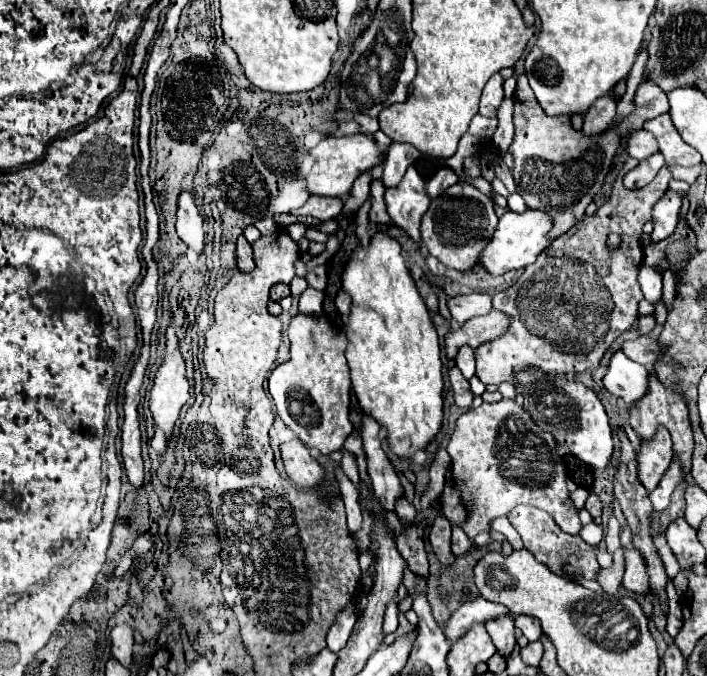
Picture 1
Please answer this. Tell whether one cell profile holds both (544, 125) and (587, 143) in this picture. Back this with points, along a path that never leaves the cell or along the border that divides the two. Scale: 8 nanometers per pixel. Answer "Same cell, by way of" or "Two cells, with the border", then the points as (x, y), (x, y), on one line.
Same cell, by way of (565, 143)

